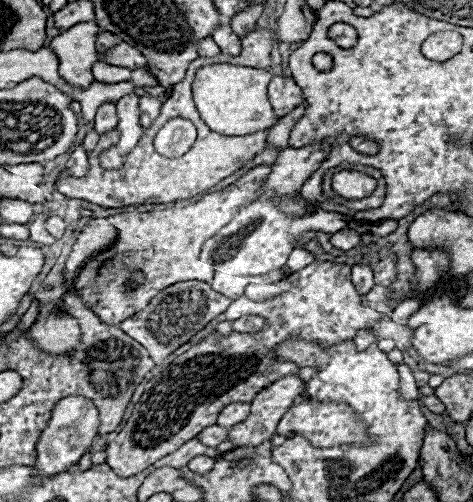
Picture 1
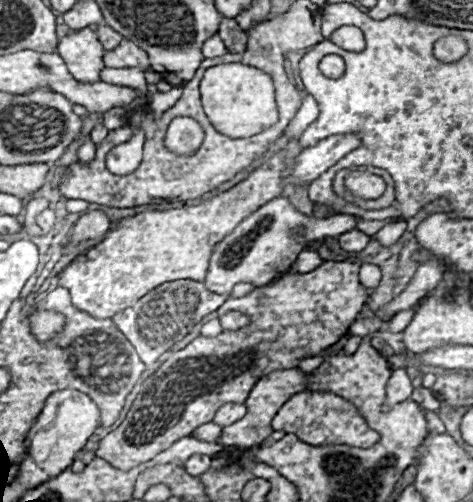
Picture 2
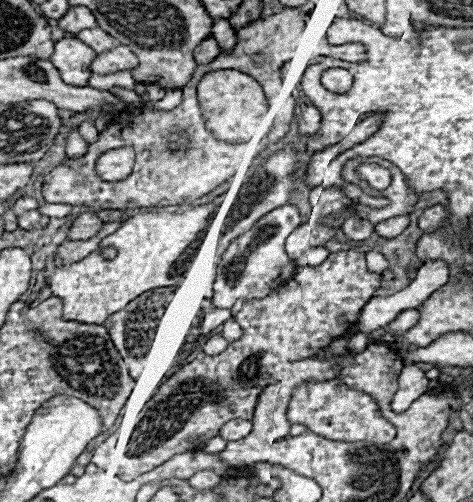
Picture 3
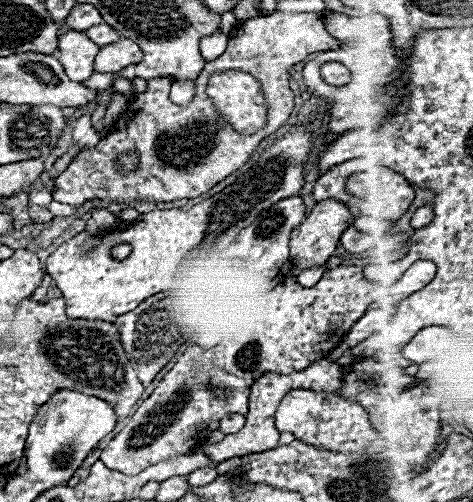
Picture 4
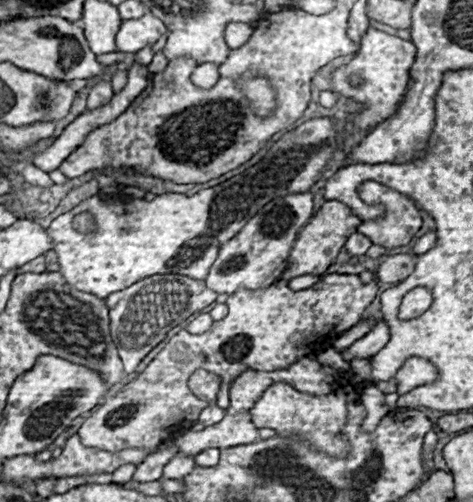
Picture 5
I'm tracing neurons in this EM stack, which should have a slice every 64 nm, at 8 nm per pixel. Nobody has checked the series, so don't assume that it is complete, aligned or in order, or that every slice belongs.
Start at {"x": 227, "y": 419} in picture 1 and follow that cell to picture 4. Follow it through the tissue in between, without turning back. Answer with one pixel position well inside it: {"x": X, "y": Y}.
{"x": 233, "y": 423}

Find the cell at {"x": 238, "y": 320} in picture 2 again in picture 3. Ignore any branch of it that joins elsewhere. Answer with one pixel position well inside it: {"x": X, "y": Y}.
{"x": 232, "y": 332}

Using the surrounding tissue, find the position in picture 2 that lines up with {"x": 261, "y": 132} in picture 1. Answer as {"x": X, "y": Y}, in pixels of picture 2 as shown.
{"x": 269, "y": 135}

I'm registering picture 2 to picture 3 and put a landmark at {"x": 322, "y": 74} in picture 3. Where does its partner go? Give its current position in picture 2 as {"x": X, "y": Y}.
{"x": 319, "y": 61}

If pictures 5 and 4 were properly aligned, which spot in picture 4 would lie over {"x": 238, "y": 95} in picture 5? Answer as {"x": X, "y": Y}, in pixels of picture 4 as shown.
{"x": 219, "y": 103}

